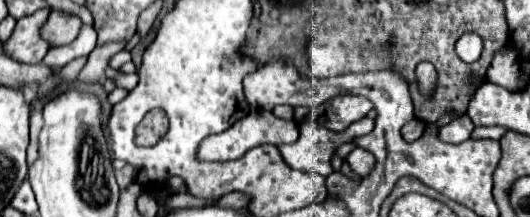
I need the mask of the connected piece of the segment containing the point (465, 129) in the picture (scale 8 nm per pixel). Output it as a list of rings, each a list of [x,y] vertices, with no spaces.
[[[462,116],[462,118],[454,118],[450,124],[440,128],[440,138],[444,142],[462,142],[468,140],[470,134],[474,130],[474,122],[470,120],[470,116]]]

